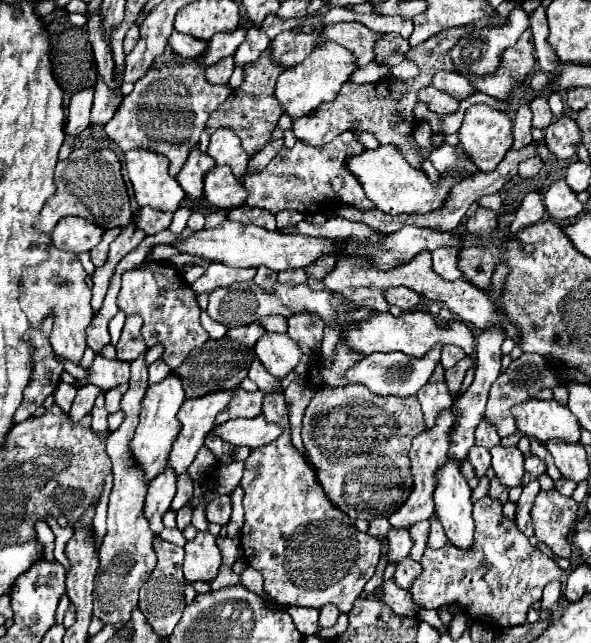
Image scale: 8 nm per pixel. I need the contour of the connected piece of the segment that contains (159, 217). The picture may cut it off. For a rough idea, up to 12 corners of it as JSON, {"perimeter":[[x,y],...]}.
{"perimeter":[[140,208],[136,228],[158,234],[172,222],[170,212]]}

